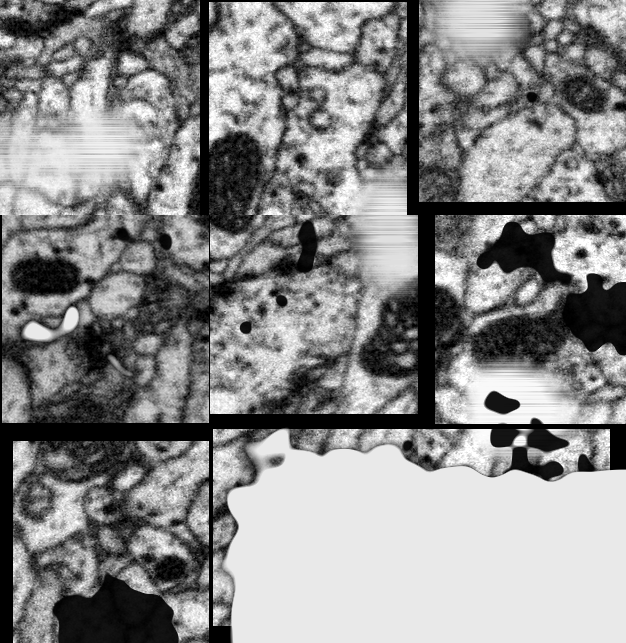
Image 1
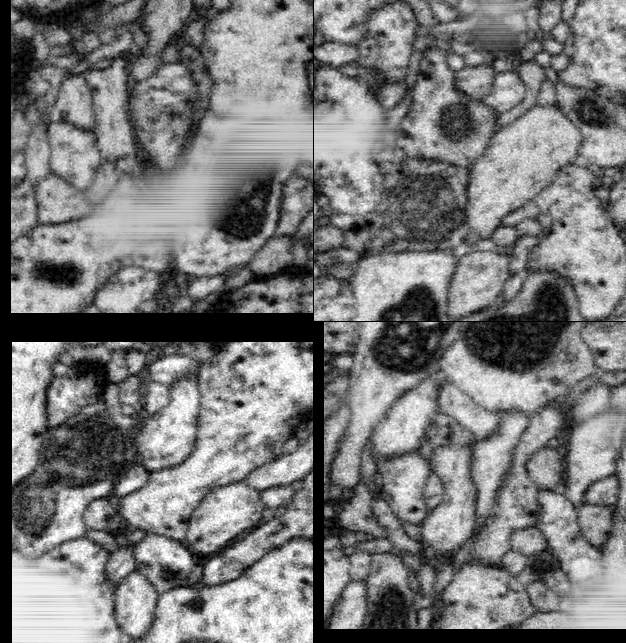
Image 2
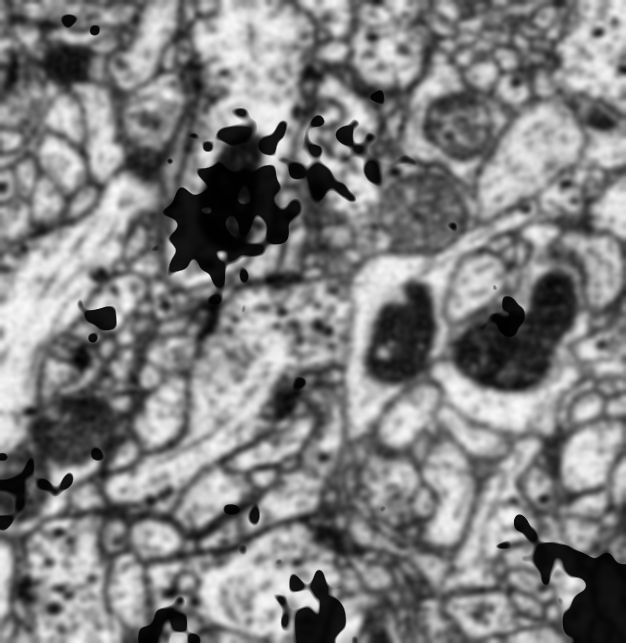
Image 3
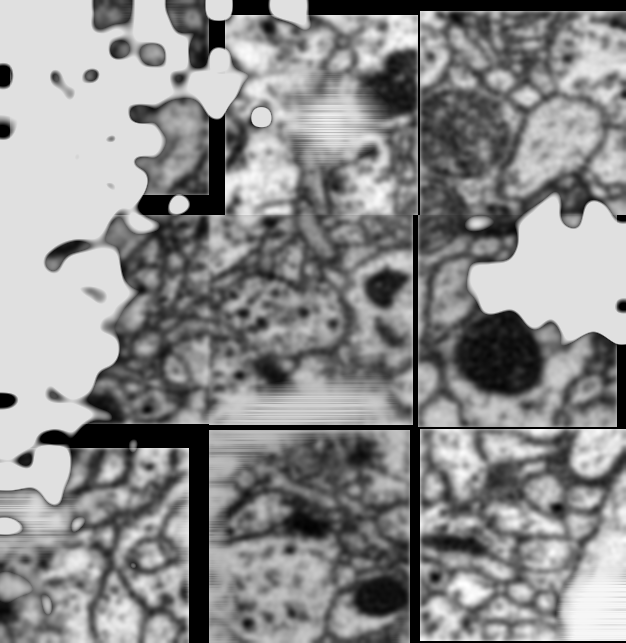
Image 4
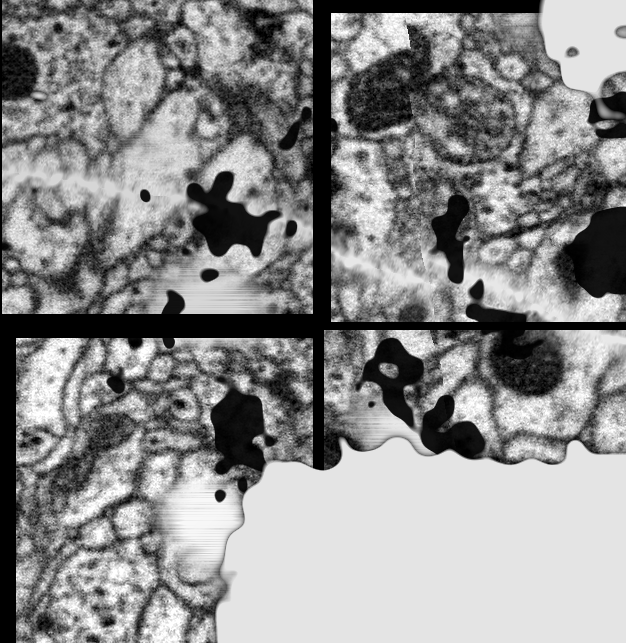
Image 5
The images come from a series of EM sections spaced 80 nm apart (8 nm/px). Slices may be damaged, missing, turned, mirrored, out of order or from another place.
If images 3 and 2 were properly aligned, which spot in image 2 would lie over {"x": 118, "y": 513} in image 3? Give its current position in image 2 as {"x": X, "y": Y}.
{"x": 130, "y": 533}

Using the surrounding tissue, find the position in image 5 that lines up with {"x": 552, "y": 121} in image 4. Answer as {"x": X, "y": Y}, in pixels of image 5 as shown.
{"x": 558, "y": 108}

